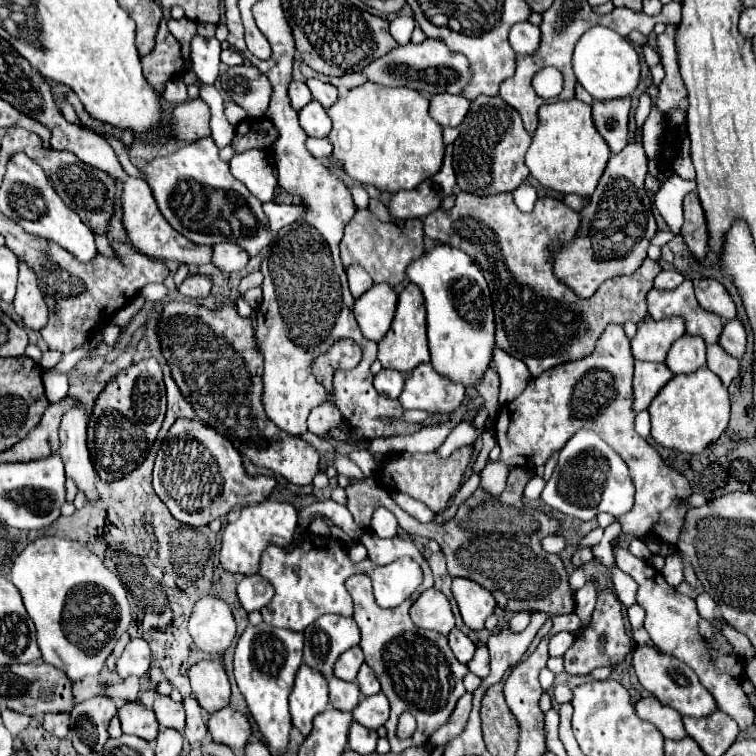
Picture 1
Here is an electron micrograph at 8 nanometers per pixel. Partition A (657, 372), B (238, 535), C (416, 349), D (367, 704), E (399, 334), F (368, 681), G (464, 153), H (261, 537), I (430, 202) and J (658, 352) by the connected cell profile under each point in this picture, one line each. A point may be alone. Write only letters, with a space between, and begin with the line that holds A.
A
B H
C E
D
F
G
I
J

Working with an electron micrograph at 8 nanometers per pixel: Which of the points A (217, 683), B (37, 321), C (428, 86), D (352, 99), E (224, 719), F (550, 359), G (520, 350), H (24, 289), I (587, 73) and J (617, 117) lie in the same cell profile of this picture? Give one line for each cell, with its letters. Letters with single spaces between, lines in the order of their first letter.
A
B H
C
D
E
F G
I
J

